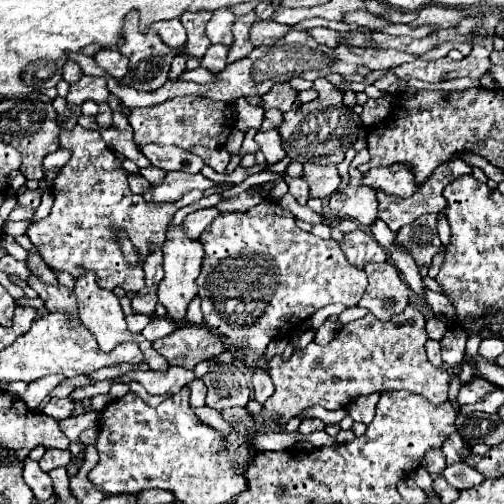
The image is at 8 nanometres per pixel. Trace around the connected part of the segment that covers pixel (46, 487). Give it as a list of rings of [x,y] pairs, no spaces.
[[[25,460],[23,478],[25,478],[27,486],[33,490],[35,498],[47,500],[47,498],[53,494],[53,484],[51,484],[49,474],[43,472],[35,460]]]

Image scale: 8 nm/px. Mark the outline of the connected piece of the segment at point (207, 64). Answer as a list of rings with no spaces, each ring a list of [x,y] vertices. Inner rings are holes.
[[[219,44],[211,46],[211,48],[207,50],[207,54],[201,58],[201,66],[207,68],[209,72],[221,72],[221,70],[225,68],[225,64],[227,64],[227,62],[225,62],[227,52],[229,52],[227,46],[219,46]]]

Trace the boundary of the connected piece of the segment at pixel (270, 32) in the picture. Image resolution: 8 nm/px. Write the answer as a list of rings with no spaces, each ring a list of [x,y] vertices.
[[[257,20],[253,22],[249,30],[249,40],[253,46],[263,46],[263,44],[275,44],[275,40],[283,38],[287,28],[283,24],[277,24],[273,20]]]

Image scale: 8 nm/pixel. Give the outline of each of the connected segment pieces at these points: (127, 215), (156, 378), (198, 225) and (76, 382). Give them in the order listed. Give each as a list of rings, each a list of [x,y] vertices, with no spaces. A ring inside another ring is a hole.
[[[75,124],[75,128],[71,128],[71,130],[63,128],[59,134],[59,146],[69,150],[71,158],[67,160],[67,164],[63,168],[59,168],[59,172],[55,176],[55,182],[53,182],[55,202],[53,202],[51,214],[41,222],[31,224],[27,230],[27,236],[39,248],[41,258],[51,268],[69,272],[75,278],[79,278],[85,272],[95,272],[97,284],[103,288],[113,290],[115,286],[121,286],[125,290],[139,292],[139,288],[143,288],[143,260],[147,258],[147,252],[151,252],[151,244],[161,248],[165,234],[167,234],[167,224],[169,224],[171,216],[175,214],[175,210],[179,206],[187,206],[187,204],[197,202],[203,196],[203,192],[187,192],[187,196],[181,196],[173,204],[155,204],[155,202],[147,204],[147,200],[143,200],[143,196],[135,196],[129,190],[129,184],[127,184],[129,174],[121,166],[121,160],[105,144],[99,130],[87,130],[79,124]],[[117,230],[127,232],[127,238],[135,244],[135,250],[139,250],[139,264],[127,264],[127,258],[123,256],[123,252],[119,248]]]
[[[171,366],[167,372],[135,370],[121,376],[121,382],[129,382],[129,380],[137,380],[139,384],[143,384],[149,394],[175,394],[185,384],[195,380],[195,372],[179,368],[179,366]]]
[[[205,208],[205,210],[197,210],[193,214],[189,214],[185,220],[183,220],[183,230],[191,236],[191,238],[197,238],[199,232],[203,232],[211,220],[219,214],[217,208]]]
[[[75,376],[75,378],[67,378],[67,380],[64,380],[52,390],[50,397],[65,398],[73,391],[73,388],[89,386],[89,384],[95,384],[89,376]]]

